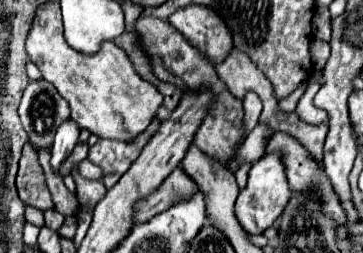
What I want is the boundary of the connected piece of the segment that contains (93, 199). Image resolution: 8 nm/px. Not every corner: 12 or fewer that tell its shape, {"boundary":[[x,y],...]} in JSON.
{"boundary":[[76,166],[70,170],[82,204],[94,208],[104,196],[100,180],[80,178]]}

